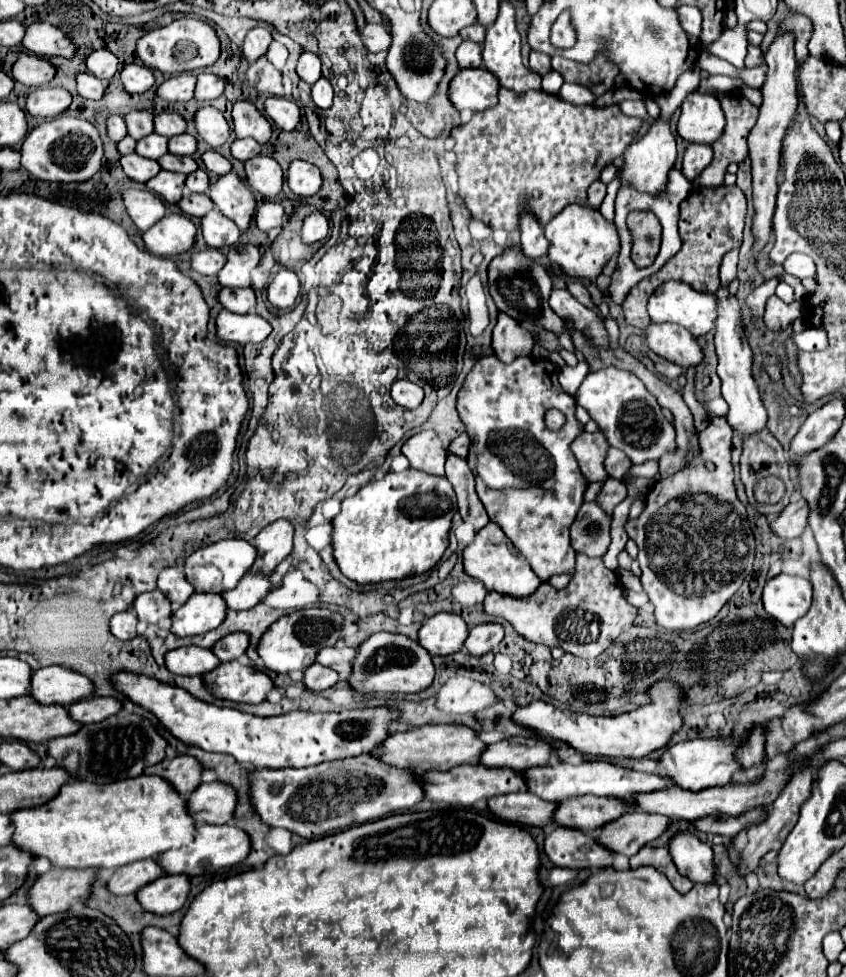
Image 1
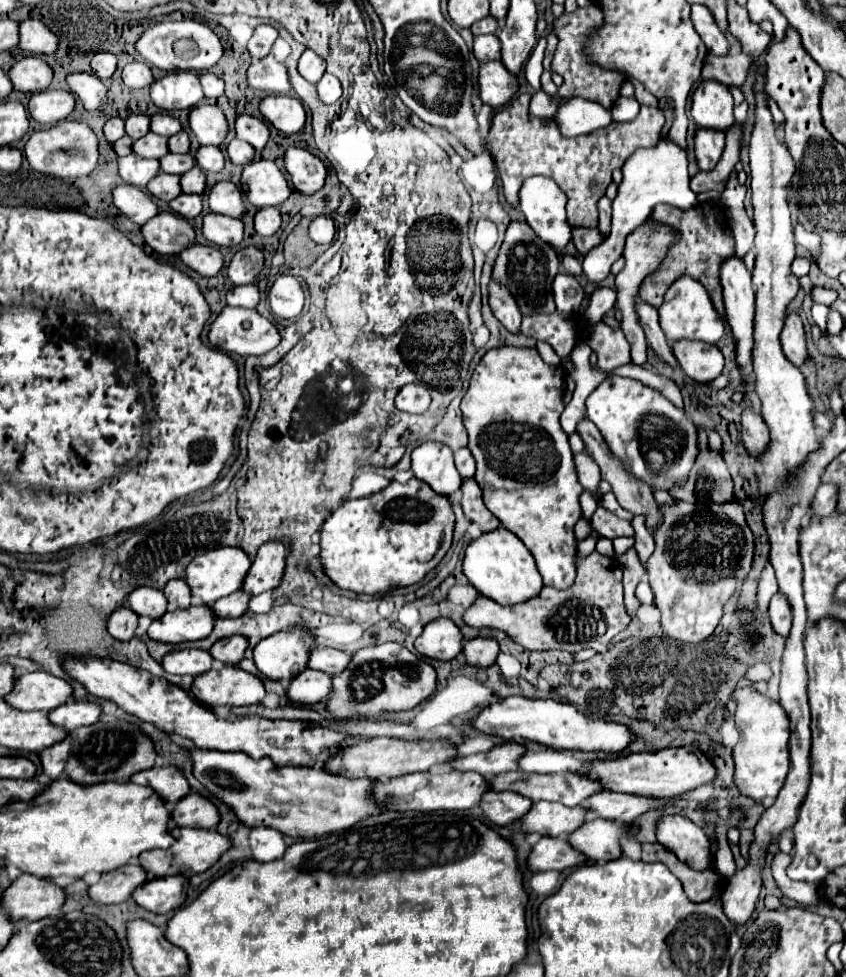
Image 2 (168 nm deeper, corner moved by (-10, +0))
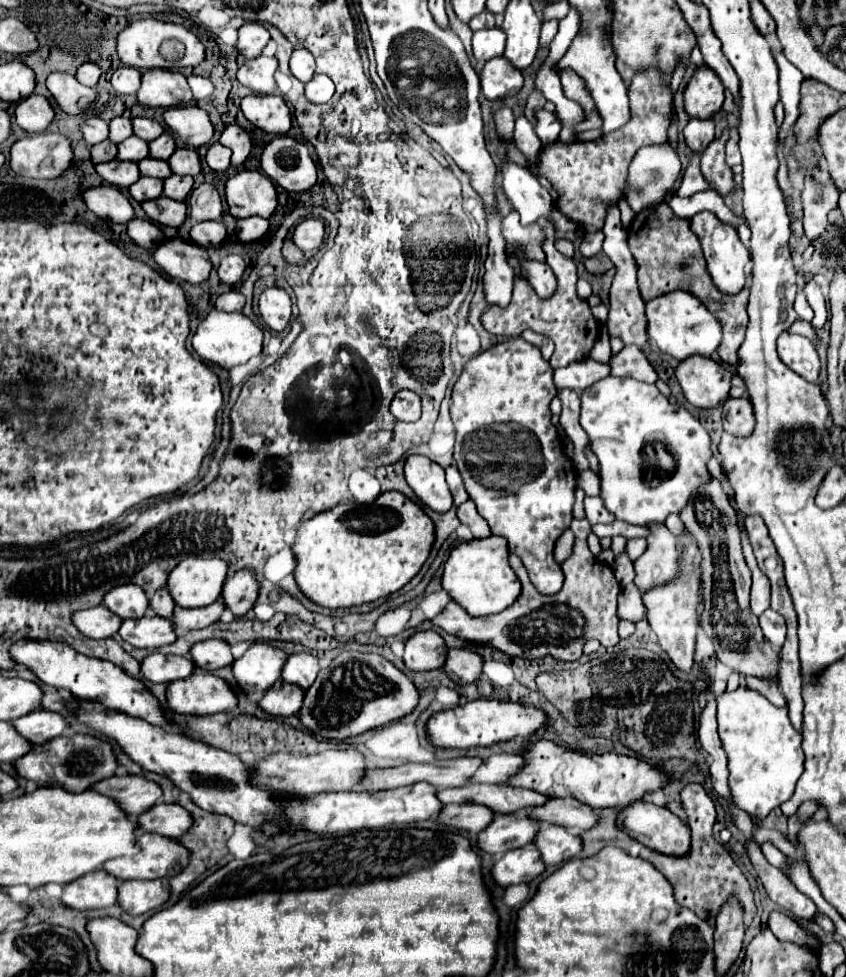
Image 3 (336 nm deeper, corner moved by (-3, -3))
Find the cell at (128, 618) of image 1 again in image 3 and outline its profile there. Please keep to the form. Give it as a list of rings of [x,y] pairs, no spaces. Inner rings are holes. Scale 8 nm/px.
[[[97,606],[97,608],[75,612],[73,622],[87,638],[99,640],[117,634],[123,618],[117,618],[117,614],[113,614],[107,606]]]

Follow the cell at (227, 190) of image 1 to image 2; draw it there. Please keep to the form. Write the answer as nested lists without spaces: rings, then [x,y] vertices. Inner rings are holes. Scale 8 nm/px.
[[[220,181],[210,189],[208,195],[208,209],[212,213],[222,213],[230,217],[242,217],[244,203],[242,203],[242,191],[238,185],[230,181]]]

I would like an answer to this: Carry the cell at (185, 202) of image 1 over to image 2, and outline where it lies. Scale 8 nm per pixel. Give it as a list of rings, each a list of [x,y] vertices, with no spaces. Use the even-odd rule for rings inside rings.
[[[182,193],[176,199],[172,199],[168,203],[168,207],[170,207],[170,211],[178,213],[184,219],[192,219],[192,217],[196,217],[202,211],[202,197],[200,195],[186,195],[186,193]]]

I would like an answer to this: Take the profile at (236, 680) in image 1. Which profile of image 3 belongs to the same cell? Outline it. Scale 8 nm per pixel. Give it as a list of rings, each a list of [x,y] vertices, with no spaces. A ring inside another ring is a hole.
[[[209,672],[175,680],[167,688],[167,706],[177,714],[217,714],[237,708],[237,694],[231,684]]]

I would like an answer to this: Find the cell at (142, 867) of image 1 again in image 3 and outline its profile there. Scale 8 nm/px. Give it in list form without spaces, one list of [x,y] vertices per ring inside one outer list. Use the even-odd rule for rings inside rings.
[[[97,870],[85,874],[63,888],[63,904],[75,910],[91,910],[91,908],[109,908],[117,904],[119,880],[105,874],[105,870]]]

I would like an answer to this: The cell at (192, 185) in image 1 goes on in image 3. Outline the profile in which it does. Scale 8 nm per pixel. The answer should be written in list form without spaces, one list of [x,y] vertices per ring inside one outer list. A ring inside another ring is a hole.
[[[169,176],[165,178],[165,186],[163,186],[163,196],[173,198],[173,200],[187,200],[189,192],[193,188],[193,178],[191,176]]]

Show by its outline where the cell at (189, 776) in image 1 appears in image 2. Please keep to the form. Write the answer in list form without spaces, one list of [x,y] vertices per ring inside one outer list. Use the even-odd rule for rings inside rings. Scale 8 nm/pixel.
[[[152,767],[140,773],[134,773],[132,783],[136,785],[146,785],[152,787],[154,793],[164,801],[164,803],[176,803],[180,801],[186,793],[190,793],[190,785],[182,771],[176,767]]]

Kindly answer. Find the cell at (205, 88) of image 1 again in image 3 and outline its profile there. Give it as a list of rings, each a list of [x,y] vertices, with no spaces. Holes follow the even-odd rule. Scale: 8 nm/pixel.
[[[189,76],[187,82],[191,86],[191,92],[193,92],[195,100],[203,100],[203,98],[211,96],[211,92],[213,92],[213,84],[205,76]]]

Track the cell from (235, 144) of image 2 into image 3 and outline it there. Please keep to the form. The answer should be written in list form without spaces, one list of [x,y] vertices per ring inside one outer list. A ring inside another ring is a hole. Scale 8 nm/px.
[[[213,144],[209,150],[207,150],[207,156],[205,156],[207,164],[211,166],[211,170],[215,172],[225,172],[231,168],[231,162],[229,162],[229,148],[221,146],[221,144]]]

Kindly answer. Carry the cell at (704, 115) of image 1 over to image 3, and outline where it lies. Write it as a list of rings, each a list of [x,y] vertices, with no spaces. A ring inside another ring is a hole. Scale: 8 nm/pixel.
[[[707,66],[697,68],[685,86],[685,112],[691,118],[711,120],[721,110],[723,100],[725,88],[717,74]]]

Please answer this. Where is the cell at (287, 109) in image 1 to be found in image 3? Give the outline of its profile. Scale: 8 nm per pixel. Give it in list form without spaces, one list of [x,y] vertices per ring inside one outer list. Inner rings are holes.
[[[253,94],[241,100],[245,118],[267,134],[287,134],[291,130],[291,110],[281,96]]]

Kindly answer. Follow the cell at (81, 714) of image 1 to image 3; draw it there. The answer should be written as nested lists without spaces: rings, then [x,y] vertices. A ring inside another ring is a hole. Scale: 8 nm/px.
[[[37,709],[29,712],[23,718],[13,720],[13,726],[17,732],[27,738],[33,744],[45,744],[53,740],[55,736],[61,736],[69,730],[69,724],[59,712],[49,712],[49,710]]]

